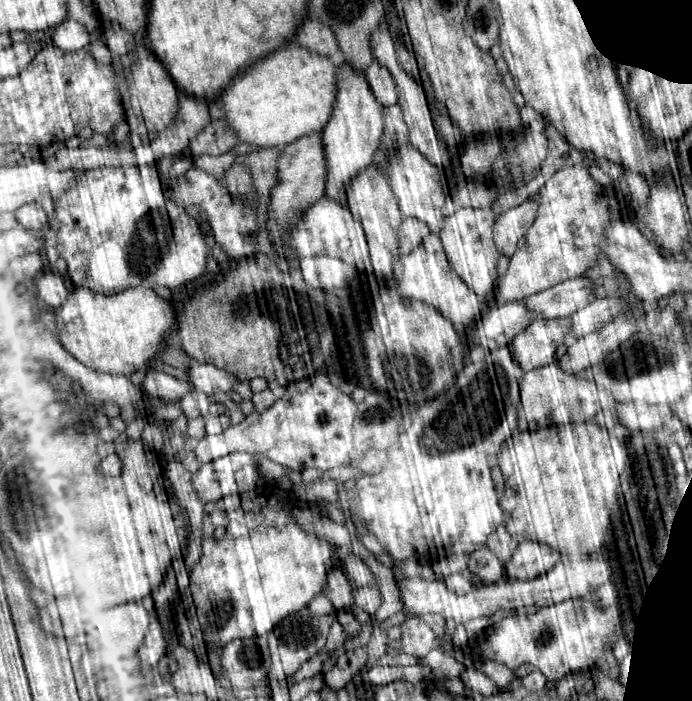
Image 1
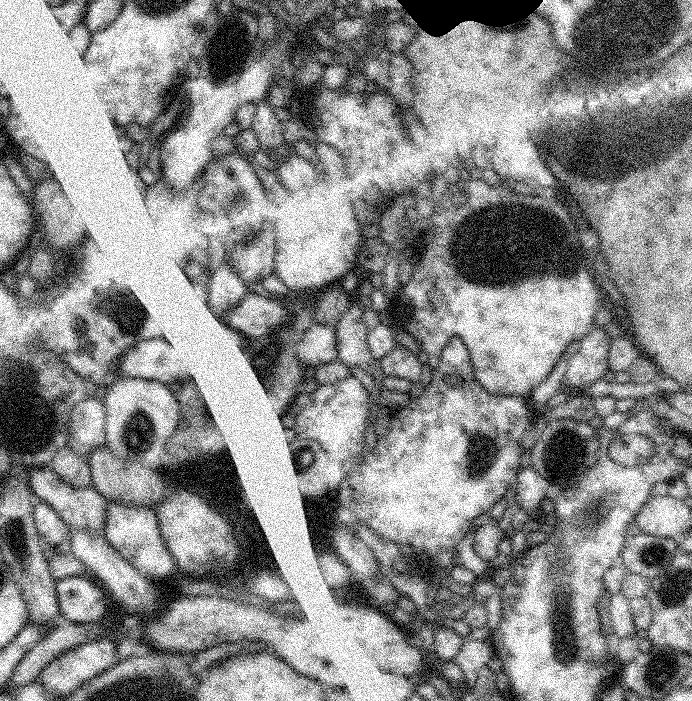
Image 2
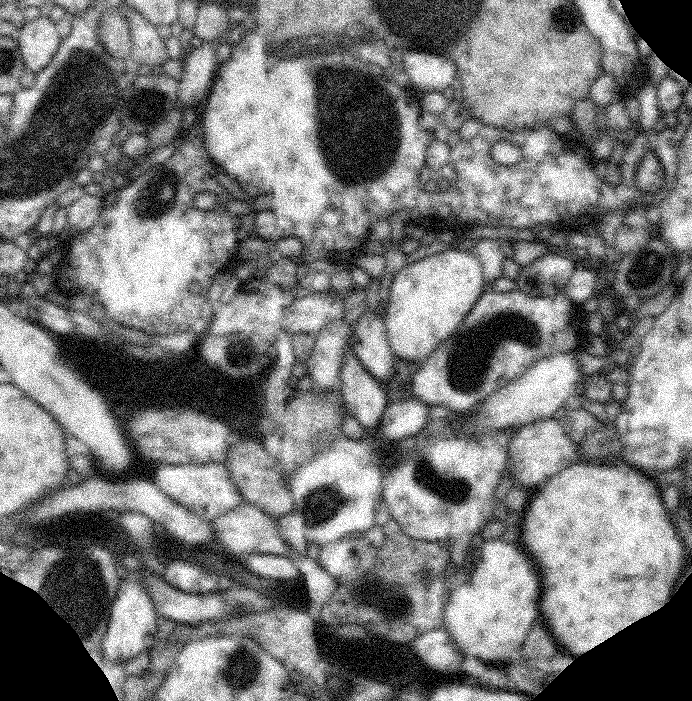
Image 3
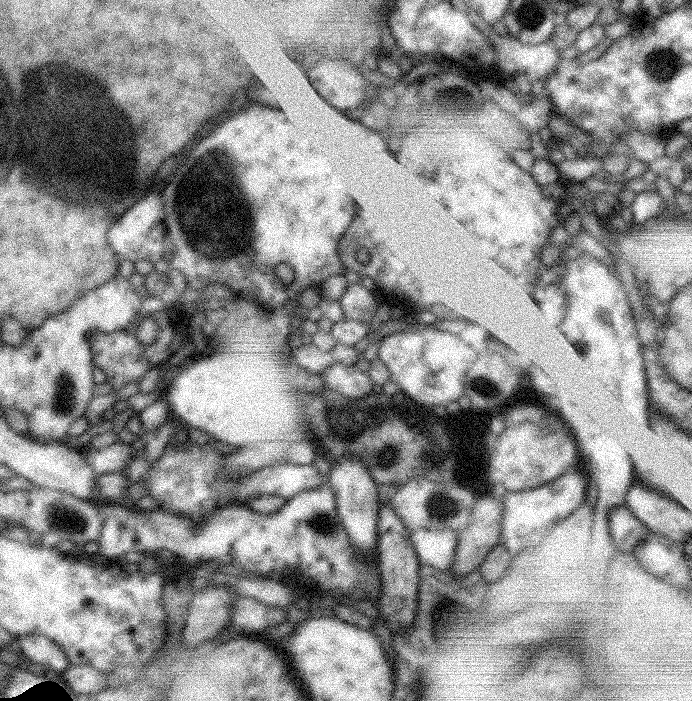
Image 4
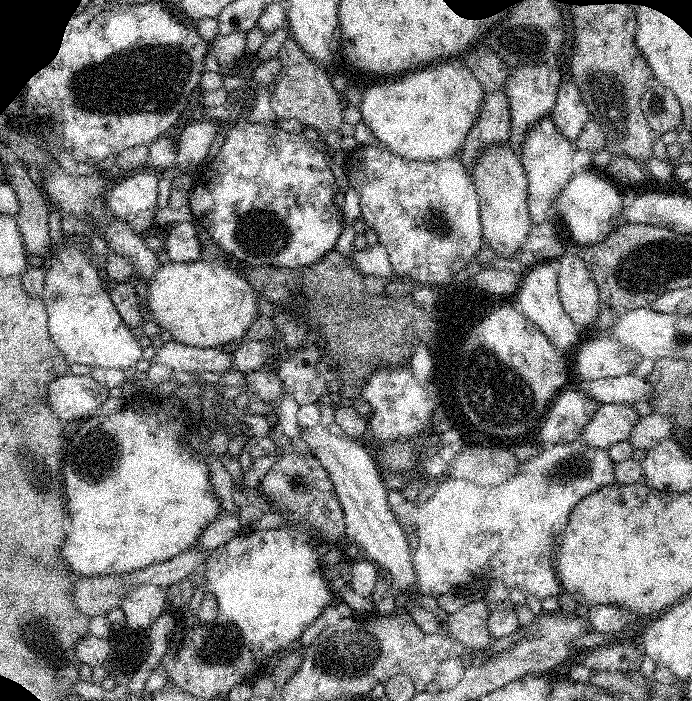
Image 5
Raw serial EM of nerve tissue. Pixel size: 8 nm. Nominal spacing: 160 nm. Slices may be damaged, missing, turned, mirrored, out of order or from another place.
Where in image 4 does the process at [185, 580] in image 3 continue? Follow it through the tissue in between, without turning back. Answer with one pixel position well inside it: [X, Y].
[627, 532]

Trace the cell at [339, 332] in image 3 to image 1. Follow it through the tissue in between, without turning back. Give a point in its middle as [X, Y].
[204, 377]

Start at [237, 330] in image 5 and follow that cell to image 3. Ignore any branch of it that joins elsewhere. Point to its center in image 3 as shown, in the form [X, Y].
[429, 300]

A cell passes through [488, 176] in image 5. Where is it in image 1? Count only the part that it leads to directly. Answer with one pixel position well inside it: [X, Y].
[371, 198]

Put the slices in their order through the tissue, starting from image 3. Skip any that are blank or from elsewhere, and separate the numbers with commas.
3, 2, 4, 1, 5

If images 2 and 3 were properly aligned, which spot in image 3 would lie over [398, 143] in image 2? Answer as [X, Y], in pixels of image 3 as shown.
[501, 147]

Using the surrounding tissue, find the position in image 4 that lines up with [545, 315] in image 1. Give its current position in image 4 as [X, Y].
[630, 526]

